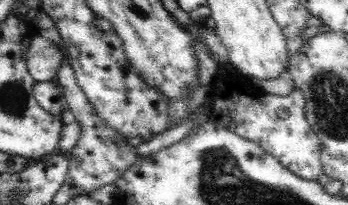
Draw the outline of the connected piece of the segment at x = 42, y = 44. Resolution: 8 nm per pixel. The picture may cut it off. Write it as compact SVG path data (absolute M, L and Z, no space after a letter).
M34 33L25 59L28 72L36 83L54 81L61 61L56 44Z

